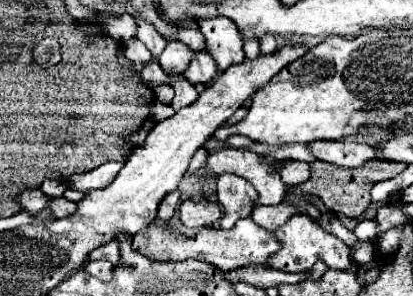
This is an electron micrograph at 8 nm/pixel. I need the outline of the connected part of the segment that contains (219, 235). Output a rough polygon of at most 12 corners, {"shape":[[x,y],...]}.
{"shape":[[239,219],[195,239],[151,223],[133,249],[153,261],[197,259],[231,271],[265,265],[273,231]]}

